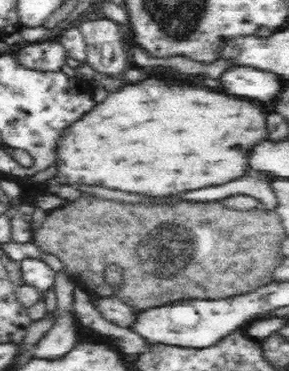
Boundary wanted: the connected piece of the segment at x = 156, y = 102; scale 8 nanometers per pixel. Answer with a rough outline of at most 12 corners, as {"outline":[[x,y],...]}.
{"outline":[[154,78],[68,132],[60,180],[150,196],[242,178],[260,104]]}

